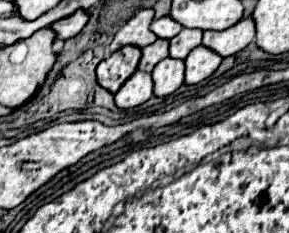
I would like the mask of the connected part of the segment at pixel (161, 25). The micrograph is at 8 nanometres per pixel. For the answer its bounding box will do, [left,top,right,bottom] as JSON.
[151,16,183,40]

